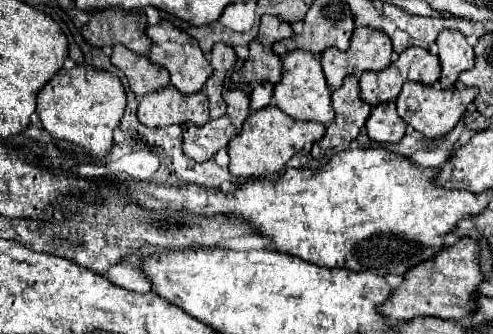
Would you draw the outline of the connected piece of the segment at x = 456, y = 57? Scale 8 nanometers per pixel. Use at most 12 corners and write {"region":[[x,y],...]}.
{"region":[[457,30],[437,36],[441,88],[473,68],[473,48]]}

